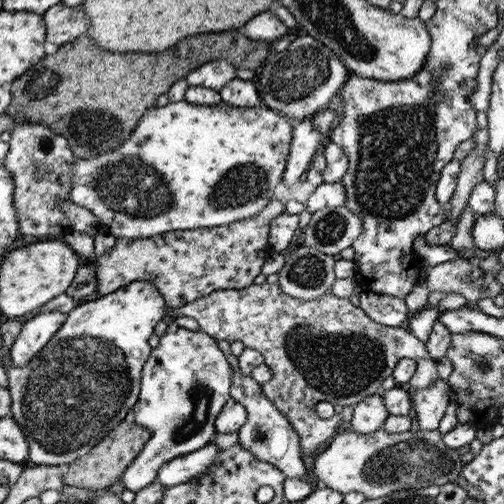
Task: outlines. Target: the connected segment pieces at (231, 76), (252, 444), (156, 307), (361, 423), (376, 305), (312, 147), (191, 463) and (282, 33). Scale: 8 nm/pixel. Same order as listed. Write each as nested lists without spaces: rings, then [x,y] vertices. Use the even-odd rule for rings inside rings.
[[[218,59],[195,68],[184,77],[189,86],[220,91],[223,86],[235,79],[235,71],[234,65],[228,63],[226,59]]]
[[[238,367],[233,368],[233,381],[230,387],[231,397],[246,407],[247,421],[238,430],[239,443],[245,446],[256,458],[269,462],[283,472],[283,476],[288,478],[303,478],[311,480],[311,488],[315,490],[319,487],[319,482],[310,473],[308,463],[301,456],[301,442],[297,432],[288,422],[286,417],[274,407],[273,402],[267,399],[261,384],[256,383],[251,376],[245,376]]]
[[[131,282],[129,285],[122,286],[110,294],[101,297],[91,297],[74,307],[66,317],[64,324],[58,329],[58,332],[46,343],[46,346],[38,352],[22,368],[12,365],[8,368],[8,389],[11,396],[11,417],[14,417],[22,427],[22,432],[26,435],[27,445],[29,446],[28,464],[50,465],[65,467],[77,458],[90,452],[106,435],[112,432],[112,429],[120,424],[131,414],[131,410],[136,405],[141,389],[141,374],[145,362],[151,355],[151,347],[148,344],[148,338],[154,333],[154,326],[160,320],[170,320],[171,307],[164,300],[162,293],[155,288],[152,282]]]
[[[373,394],[354,407],[351,428],[360,434],[370,434],[382,429],[389,416],[388,410],[384,406],[382,394]]]
[[[370,291],[359,294],[359,307],[374,321],[382,326],[399,328],[410,318],[408,307],[403,298],[390,297]]]
[[[304,119],[292,130],[292,142],[290,142],[290,154],[284,170],[284,185],[288,188],[294,185],[312,164],[314,156],[322,148],[322,132],[314,127],[311,120]]]
[[[212,444],[173,458],[161,465],[156,482],[171,487],[198,478],[215,466],[218,453],[218,446]]]
[[[273,9],[258,14],[256,18],[252,18],[244,28],[242,33],[248,38],[260,41],[268,41],[275,43],[280,38],[289,36],[290,28],[286,26]]]

